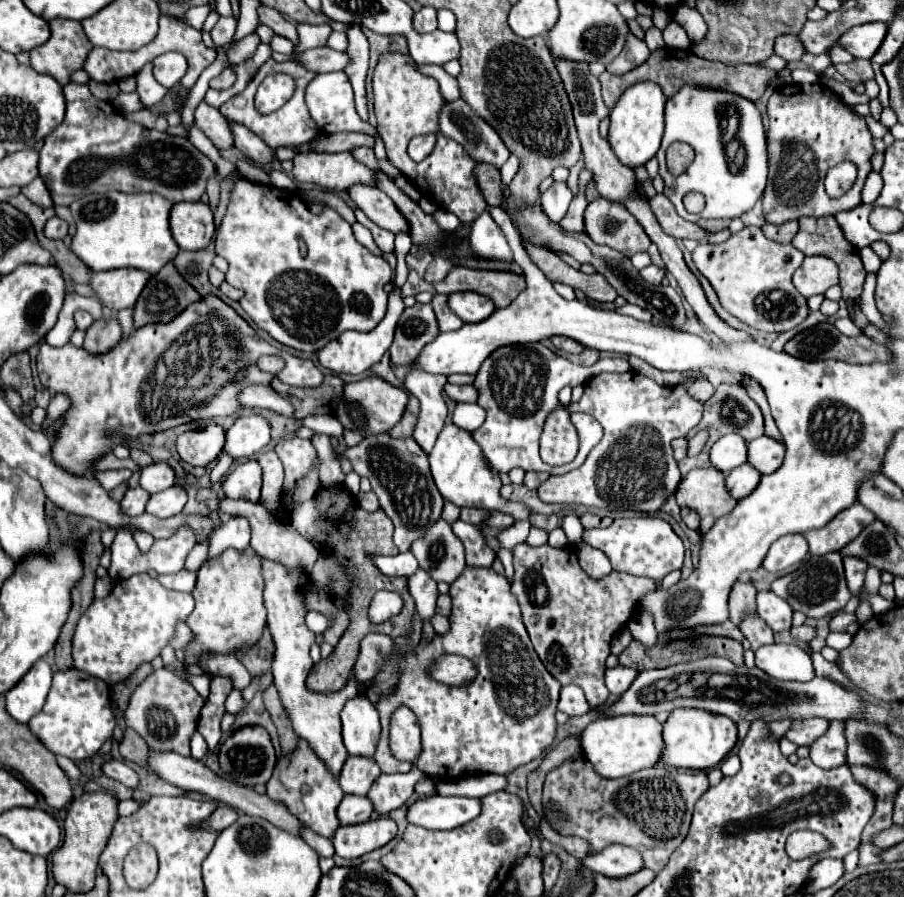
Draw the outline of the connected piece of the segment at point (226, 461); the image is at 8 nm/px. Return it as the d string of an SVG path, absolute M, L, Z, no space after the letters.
M222 451L218 457L218 462L210 474L211 484L216 484L225 477L234 459L225 451Z

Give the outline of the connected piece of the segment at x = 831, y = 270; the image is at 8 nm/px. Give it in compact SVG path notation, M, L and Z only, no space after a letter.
M805 257L801 267L793 275L793 285L803 297L825 293L839 283L839 269L835 261L827 257Z

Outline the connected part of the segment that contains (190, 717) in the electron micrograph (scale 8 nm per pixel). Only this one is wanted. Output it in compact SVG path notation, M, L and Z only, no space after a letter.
M163 667L153 671L133 691L129 707L125 711L125 723L133 727L147 741L147 745L157 749L171 749L179 755L189 755L189 741L197 731L199 709L203 703L203 697L189 683Z

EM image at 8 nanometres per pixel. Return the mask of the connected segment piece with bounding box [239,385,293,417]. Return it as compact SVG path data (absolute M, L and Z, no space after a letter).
M247 387L241 395L239 401L245 407L259 407L259 409L271 409L275 413L281 413L285 417L293 415L293 403L289 401L289 397L281 397L279 393L275 393L269 387Z

